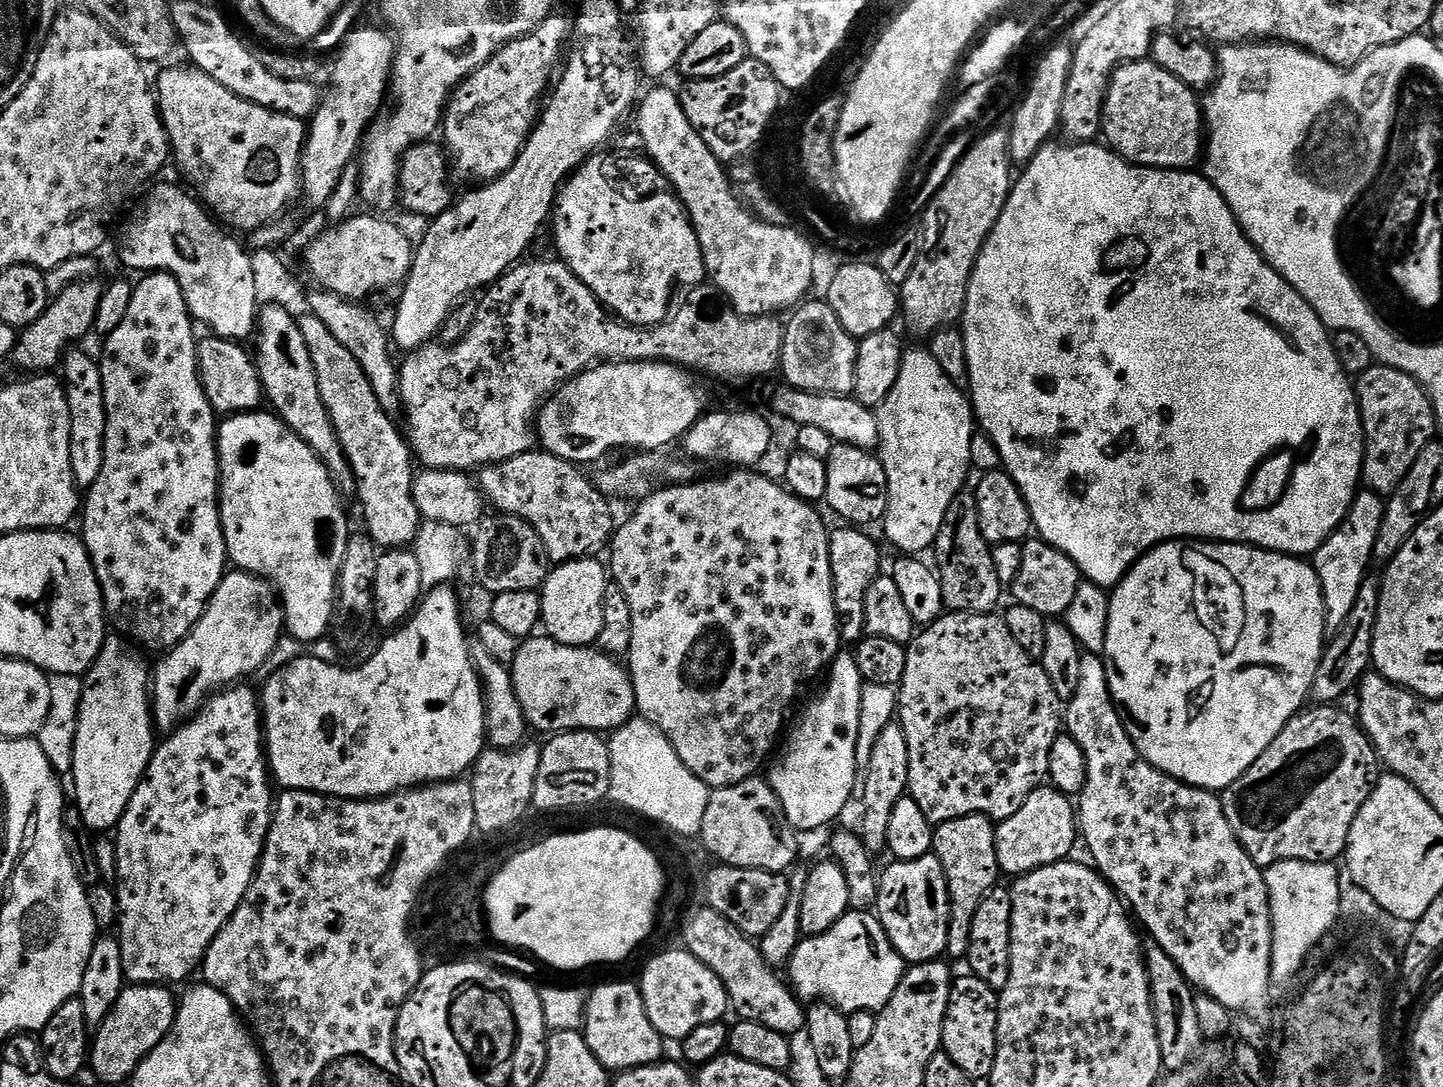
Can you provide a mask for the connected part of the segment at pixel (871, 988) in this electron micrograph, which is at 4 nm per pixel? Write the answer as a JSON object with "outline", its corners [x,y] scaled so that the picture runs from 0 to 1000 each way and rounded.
{"outline":[[[589,837],[574,857],[555,864],[549,879],[548,892],[547,905],[555,920],[579,924],[586,933],[607,933],[609,927],[615,928],[626,904],[628,884],[617,867],[609,842]]]}

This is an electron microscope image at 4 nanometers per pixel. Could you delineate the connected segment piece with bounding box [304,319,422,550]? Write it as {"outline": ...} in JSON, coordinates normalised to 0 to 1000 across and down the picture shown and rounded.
{"outline":[[[217,293],[216,302],[211,305],[212,318],[215,322],[215,329],[220,344],[220,357],[223,362],[223,370],[227,378],[227,385],[230,388],[232,404],[236,404],[236,412],[244,430],[244,438],[247,441],[247,453],[249,455],[249,464],[252,466],[252,478],[255,481],[254,492],[264,505],[282,505],[288,501],[291,492],[292,476],[287,462],[286,443],[287,441],[287,417],[281,404],[281,398],[274,395],[275,387],[266,379],[260,365],[259,355],[254,350],[254,344],[245,327],[229,307],[225,296]]]}

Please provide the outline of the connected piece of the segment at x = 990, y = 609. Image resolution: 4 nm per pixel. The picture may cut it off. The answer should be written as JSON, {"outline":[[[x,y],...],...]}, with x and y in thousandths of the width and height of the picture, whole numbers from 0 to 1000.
{"outline":[[[666,454],[660,461],[649,495],[648,508],[647,519],[653,539],[654,558],[657,563],[687,565],[691,562],[696,541],[693,538],[693,526],[687,512],[688,501],[685,500],[681,491],[676,455]]]}

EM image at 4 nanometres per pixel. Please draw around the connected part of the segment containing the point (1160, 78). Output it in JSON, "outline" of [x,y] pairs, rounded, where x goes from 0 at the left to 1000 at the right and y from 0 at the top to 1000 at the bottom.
{"outline":[[[798,54],[777,59],[771,68],[768,78],[768,89],[765,92],[764,125],[767,135],[784,151],[789,151],[791,155],[825,155],[828,152],[826,150],[829,146],[829,150],[832,146],[836,136],[836,115],[832,89],[816,71],[809,67],[805,60],[801,59]]]}

